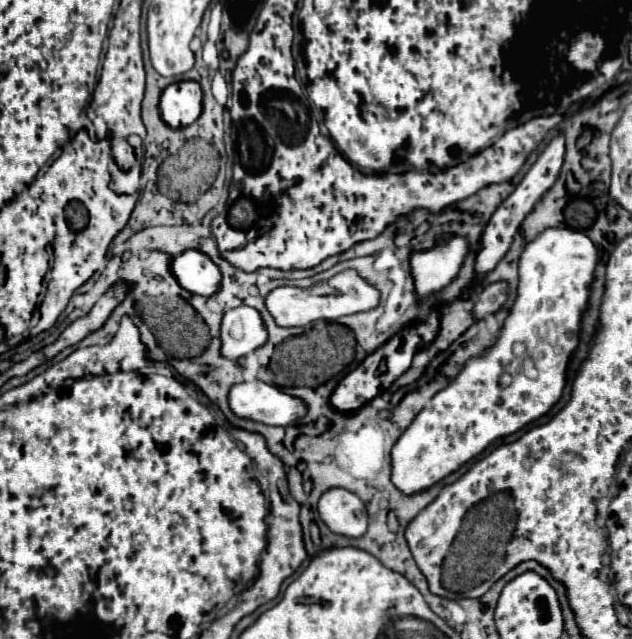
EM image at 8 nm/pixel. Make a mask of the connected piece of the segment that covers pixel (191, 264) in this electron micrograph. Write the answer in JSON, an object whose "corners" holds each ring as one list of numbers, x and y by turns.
{"corners":[[183,251,173,255,169,261,169,271,177,283,195,295,213,295,219,287,221,273,205,253]]}

